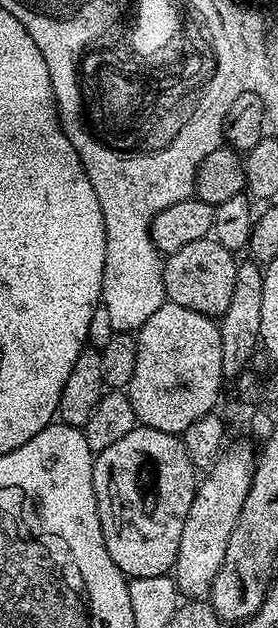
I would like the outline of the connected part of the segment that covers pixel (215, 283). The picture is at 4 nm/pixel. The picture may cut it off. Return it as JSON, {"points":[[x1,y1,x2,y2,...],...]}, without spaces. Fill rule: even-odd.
{"points":[[215,237,194,240,186,248,164,258,164,296,182,308,202,312,207,318,219,319,230,308,230,296,234,296,238,258,233,251,222,248]]}

